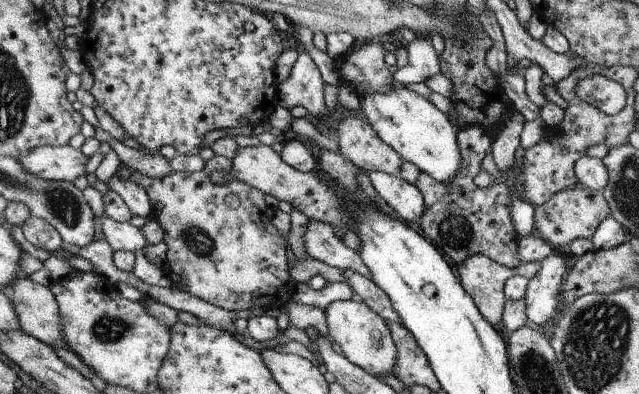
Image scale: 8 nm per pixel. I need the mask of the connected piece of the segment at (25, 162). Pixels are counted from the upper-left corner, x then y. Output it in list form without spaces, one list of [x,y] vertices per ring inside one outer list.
[[[44,146],[37,148],[29,153],[28,156],[22,156],[19,162],[26,168],[26,171],[47,180],[72,182],[81,175],[87,175],[86,163],[88,156],[82,153],[80,148],[67,146]]]

